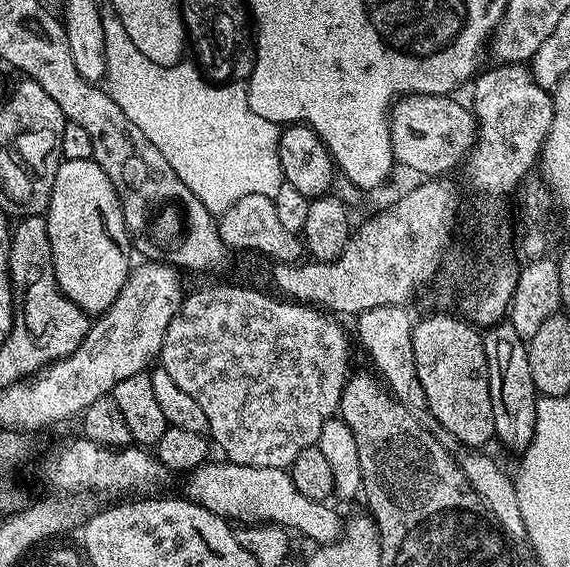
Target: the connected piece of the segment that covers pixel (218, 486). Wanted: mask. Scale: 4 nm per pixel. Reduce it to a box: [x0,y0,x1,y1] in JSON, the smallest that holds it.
[186,462,345,546]

